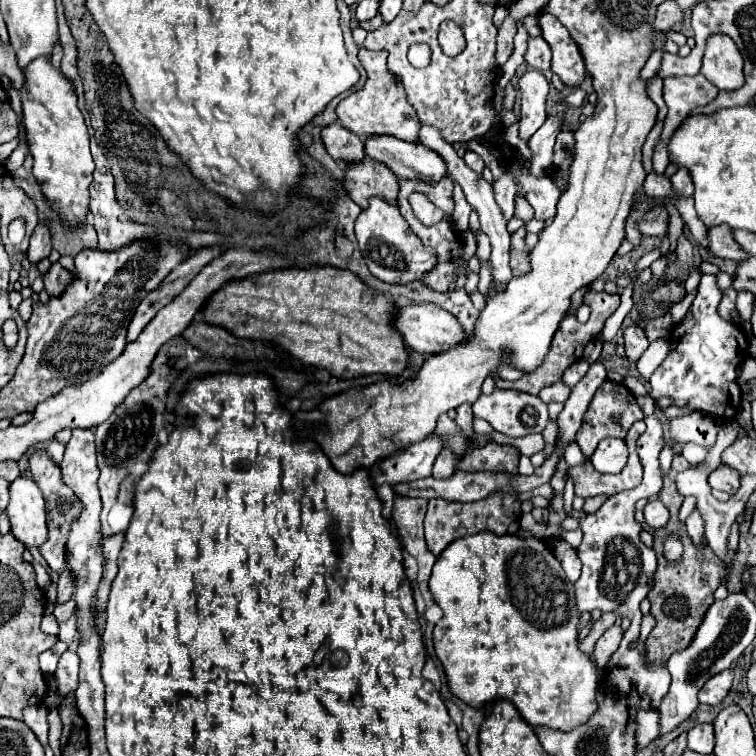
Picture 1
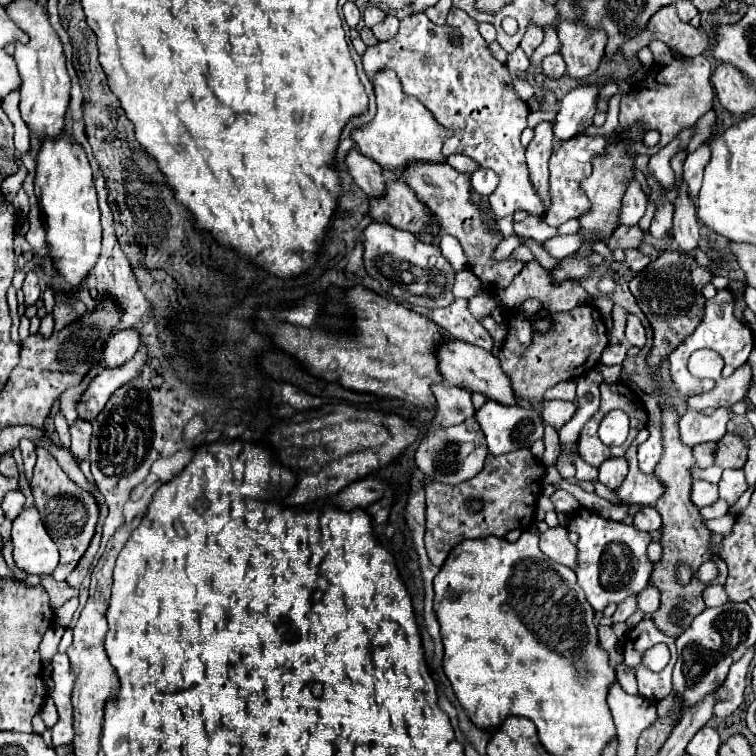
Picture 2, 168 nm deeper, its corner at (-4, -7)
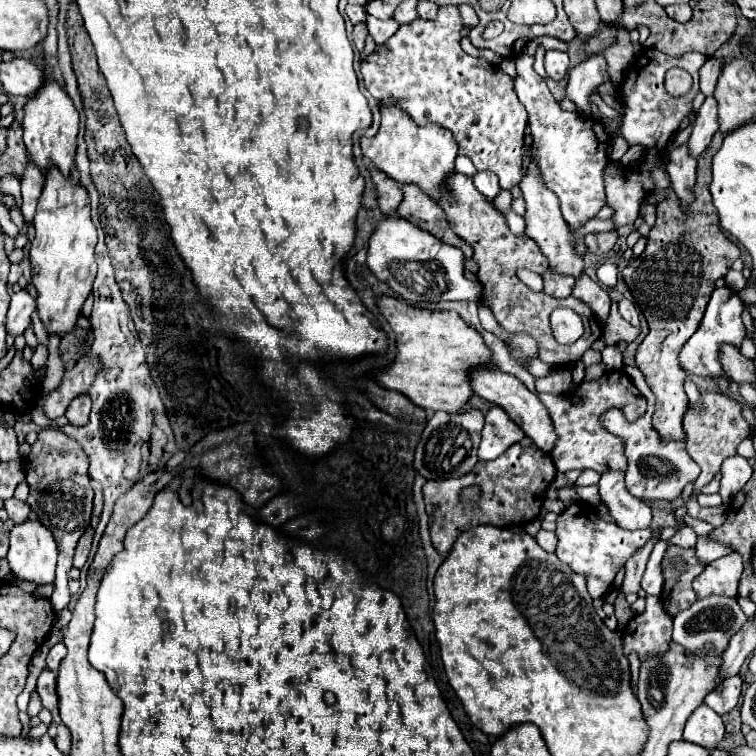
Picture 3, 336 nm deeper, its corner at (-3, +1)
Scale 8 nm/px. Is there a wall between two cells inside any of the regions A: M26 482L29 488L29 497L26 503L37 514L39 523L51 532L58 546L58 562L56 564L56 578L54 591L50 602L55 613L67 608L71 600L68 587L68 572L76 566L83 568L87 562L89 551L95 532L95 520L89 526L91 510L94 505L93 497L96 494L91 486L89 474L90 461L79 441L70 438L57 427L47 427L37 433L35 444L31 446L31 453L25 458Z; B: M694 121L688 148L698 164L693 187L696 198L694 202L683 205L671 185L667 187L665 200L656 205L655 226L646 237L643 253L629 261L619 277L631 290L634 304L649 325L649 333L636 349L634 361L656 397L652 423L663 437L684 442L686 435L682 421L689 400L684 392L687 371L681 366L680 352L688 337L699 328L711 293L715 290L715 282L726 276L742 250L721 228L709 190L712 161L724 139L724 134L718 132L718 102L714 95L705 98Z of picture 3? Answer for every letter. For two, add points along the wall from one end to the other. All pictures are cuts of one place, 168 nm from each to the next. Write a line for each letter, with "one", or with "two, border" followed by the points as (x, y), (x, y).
A: two, border (88, 525), (74, 547), (73, 565)
B: two, border (717, 131), (705, 149), (696, 157)

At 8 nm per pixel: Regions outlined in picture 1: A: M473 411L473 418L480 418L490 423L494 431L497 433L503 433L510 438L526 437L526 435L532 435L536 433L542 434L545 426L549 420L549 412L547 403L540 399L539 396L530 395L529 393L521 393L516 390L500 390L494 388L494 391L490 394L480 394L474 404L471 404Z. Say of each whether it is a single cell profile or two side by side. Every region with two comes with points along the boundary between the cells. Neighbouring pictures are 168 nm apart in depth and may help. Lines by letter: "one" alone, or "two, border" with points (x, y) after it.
A: one

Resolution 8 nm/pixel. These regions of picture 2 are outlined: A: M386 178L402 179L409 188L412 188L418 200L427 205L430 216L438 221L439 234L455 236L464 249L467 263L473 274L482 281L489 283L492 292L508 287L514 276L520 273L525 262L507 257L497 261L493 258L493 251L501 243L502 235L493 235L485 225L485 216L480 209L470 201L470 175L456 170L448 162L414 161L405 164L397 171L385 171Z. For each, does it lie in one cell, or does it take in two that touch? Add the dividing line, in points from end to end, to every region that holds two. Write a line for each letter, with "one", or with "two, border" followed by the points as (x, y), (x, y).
A: one

